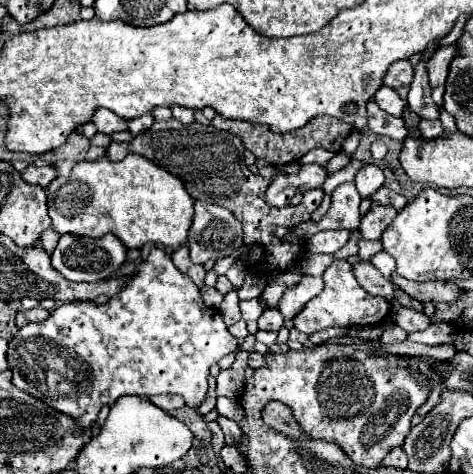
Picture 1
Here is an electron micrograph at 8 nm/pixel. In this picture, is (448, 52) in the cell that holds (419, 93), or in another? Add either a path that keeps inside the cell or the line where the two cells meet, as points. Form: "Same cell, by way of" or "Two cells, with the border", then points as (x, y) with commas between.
Two cells, with the border (439, 47), (434, 52), (434, 55), (426, 62), (426, 70), (429, 78), (429, 85), (432, 89), (431, 97), (439, 107)

